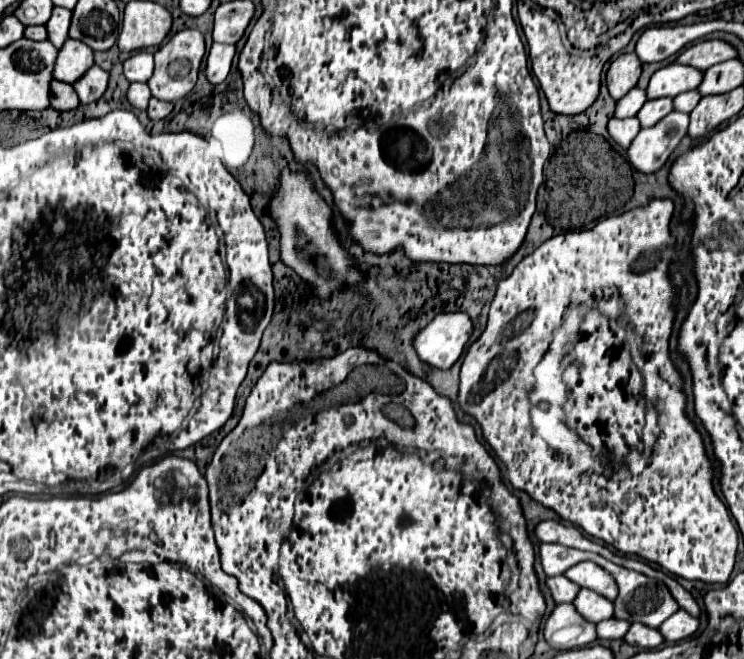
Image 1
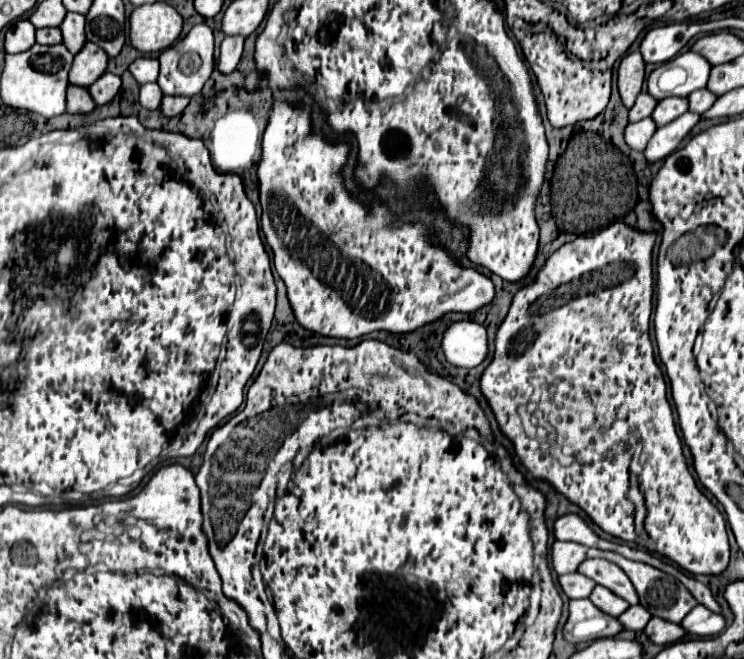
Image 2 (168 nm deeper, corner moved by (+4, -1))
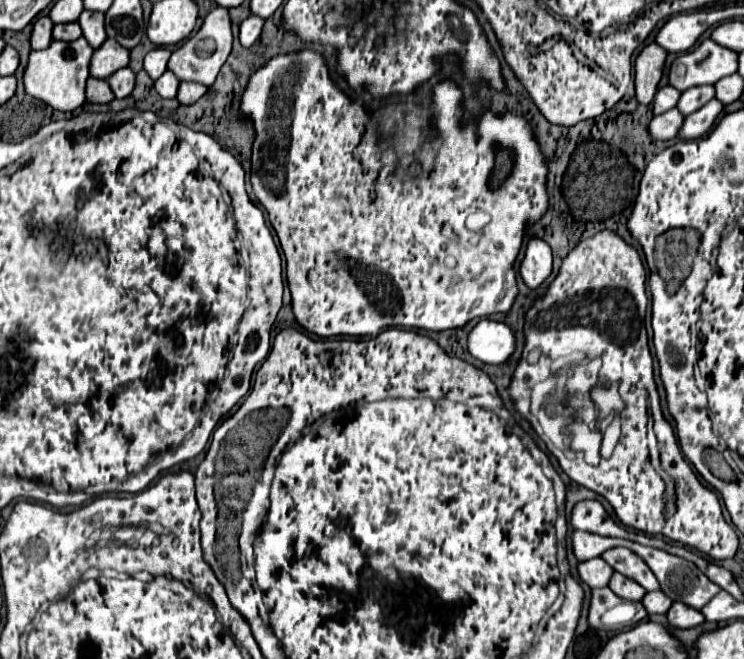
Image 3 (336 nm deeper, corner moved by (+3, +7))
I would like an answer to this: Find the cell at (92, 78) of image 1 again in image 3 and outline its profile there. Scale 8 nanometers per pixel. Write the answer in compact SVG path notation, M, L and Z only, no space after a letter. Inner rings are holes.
M123 67L123 69L119 69L117 73L109 75L109 77L107 77L107 83L109 83L109 87L113 89L113 95L115 95L117 99L123 99L123 97L127 97L127 95L133 91L133 87L135 87L135 73L133 73L131 69Z

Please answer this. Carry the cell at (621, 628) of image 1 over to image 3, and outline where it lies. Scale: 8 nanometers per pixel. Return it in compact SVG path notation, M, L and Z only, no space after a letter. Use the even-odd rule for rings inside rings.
M653 591L653 593L647 593L647 595L641 599L641 603L643 603L643 607L645 607L645 611L647 611L649 615L653 615L653 613L661 613L661 615L663 615L663 613L669 609L671 599L665 597L661 591Z

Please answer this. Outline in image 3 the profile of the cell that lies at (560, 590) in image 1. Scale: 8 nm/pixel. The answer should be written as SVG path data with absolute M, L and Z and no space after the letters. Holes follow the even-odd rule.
M589 559L577 565L577 575L579 579L593 587L605 587L609 583L609 577L613 575L613 569L609 569L609 565L605 565L605 561L601 559Z

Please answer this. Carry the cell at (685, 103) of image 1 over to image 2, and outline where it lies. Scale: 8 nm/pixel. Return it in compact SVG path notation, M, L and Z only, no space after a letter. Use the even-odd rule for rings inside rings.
M698 89L698 91L694 91L694 93L688 97L688 99L690 99L690 111L694 111L694 113L706 113L706 111L714 105L716 97L718 97L718 95L714 95L714 93L708 91L708 89Z

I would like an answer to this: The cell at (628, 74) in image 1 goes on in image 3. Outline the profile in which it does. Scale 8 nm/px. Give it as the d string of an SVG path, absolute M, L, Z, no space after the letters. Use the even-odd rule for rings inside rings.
M657 43L643 47L643 51L635 59L635 97L639 103L649 105L653 93L657 91L657 83L663 73L667 51Z

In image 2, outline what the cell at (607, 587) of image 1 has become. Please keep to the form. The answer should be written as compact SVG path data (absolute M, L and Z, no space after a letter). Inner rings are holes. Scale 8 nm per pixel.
M586 559L578 571L590 579L594 579L598 585L606 585L608 589L612 589L616 595L624 597L630 605L636 605L640 599L636 597L636 589L632 585L632 581L628 579L628 575L614 563L606 561L606 559Z

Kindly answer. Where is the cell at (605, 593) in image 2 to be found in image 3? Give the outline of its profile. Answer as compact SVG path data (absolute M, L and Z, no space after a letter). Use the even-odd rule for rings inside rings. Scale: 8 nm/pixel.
M613 573L613 577L609 579L609 589L617 593L617 597L627 601L641 601L641 597L645 595L645 589L641 589L641 585L627 577L621 577L621 573Z

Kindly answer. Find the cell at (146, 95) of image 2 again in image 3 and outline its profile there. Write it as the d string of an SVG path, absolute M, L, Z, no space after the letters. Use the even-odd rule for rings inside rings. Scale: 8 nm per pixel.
M165 71L159 79L155 79L155 91L163 97L163 99L173 99L177 95L177 77L173 77L173 73Z

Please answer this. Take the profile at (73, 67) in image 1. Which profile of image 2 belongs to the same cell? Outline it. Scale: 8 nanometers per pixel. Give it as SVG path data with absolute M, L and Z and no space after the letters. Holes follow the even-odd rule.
M86 43L84 49L74 57L70 83L80 87L92 85L108 69L108 59L108 53L104 53L104 49L100 49L96 43Z

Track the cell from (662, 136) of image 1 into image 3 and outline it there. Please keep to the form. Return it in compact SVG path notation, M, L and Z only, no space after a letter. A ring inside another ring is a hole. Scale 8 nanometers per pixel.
M711 99L707 105L703 105L701 109L683 119L681 129L677 131L677 139L697 139L705 135L713 127L713 121L721 111L723 105L717 99Z

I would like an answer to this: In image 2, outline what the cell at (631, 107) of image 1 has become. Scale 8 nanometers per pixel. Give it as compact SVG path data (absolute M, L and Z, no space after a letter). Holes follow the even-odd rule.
M642 91L634 103L634 107L630 109L630 121L642 121L646 117L652 115L652 109L656 109L658 99L654 99L650 93Z

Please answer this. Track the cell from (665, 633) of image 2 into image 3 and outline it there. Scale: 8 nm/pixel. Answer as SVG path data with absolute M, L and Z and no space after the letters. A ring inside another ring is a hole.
M673 601L673 605L667 611L667 623L671 627L677 627L677 629L695 627L695 625L699 625L703 621L705 621L705 617L701 615L701 611L691 609L691 607L683 605L681 601Z

